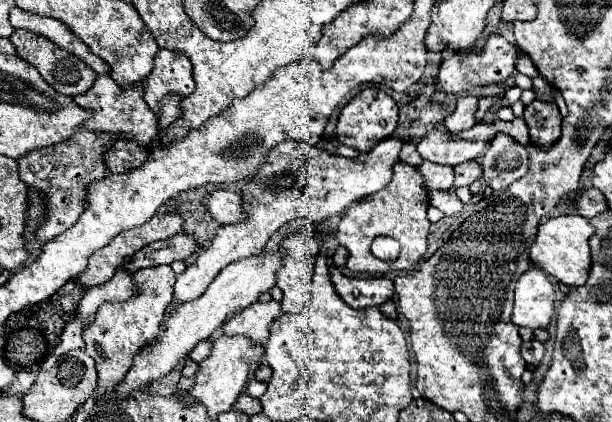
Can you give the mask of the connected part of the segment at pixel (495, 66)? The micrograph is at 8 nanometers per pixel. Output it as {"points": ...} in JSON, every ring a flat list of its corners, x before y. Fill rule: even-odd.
{"points":[[492,33,486,39,482,51,456,51,452,57,444,59,436,85,446,93,468,93,474,87,504,83,514,73,514,63,516,63,516,47,508,43,502,35]]}

